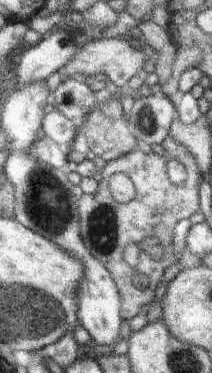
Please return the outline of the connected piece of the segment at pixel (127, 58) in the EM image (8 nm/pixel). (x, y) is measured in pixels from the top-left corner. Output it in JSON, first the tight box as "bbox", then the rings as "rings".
{"bbox":[59,37,142,90],"rings":[[[118,37],[98,38],[82,45],[75,55],[59,70],[62,80],[76,76],[86,80],[94,79],[96,74],[106,74],[107,81],[112,81],[118,88],[125,90],[127,82],[142,68],[142,53],[138,46]]]}

